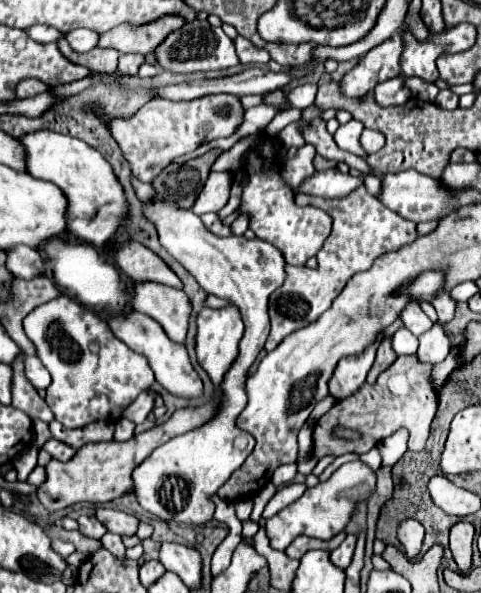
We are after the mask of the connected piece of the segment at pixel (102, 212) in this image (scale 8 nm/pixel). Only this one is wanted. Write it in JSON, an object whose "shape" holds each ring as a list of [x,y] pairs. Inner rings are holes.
{"shape":[[[37,131],[21,137],[21,141],[27,149],[27,173],[63,189],[69,201],[67,229],[71,235],[93,247],[105,247],[123,225],[123,217],[127,217],[127,195],[123,193],[123,185],[119,185],[111,165],[107,165],[99,151],[69,135]]]}

